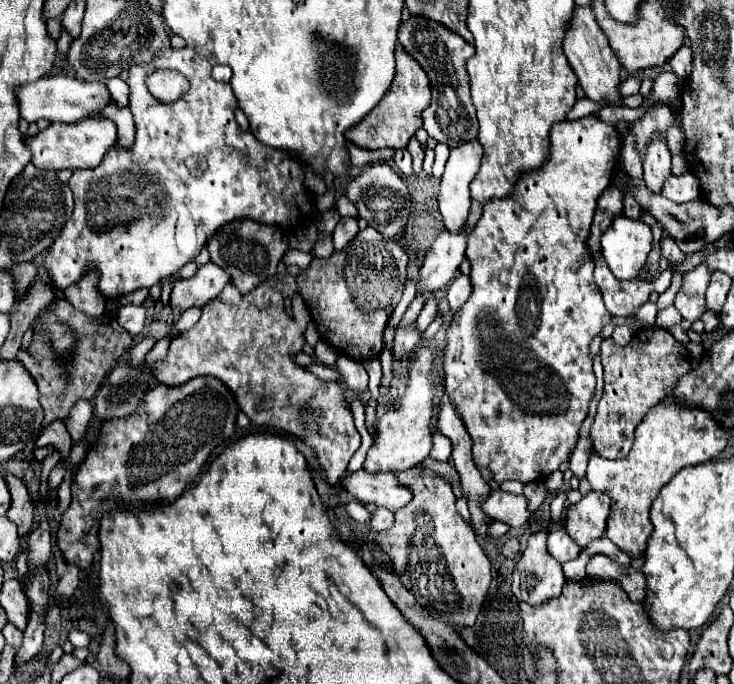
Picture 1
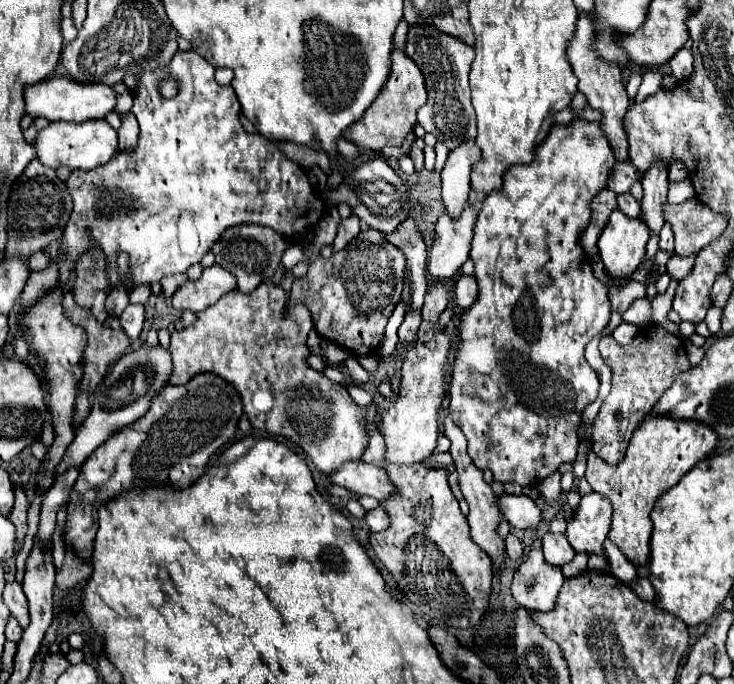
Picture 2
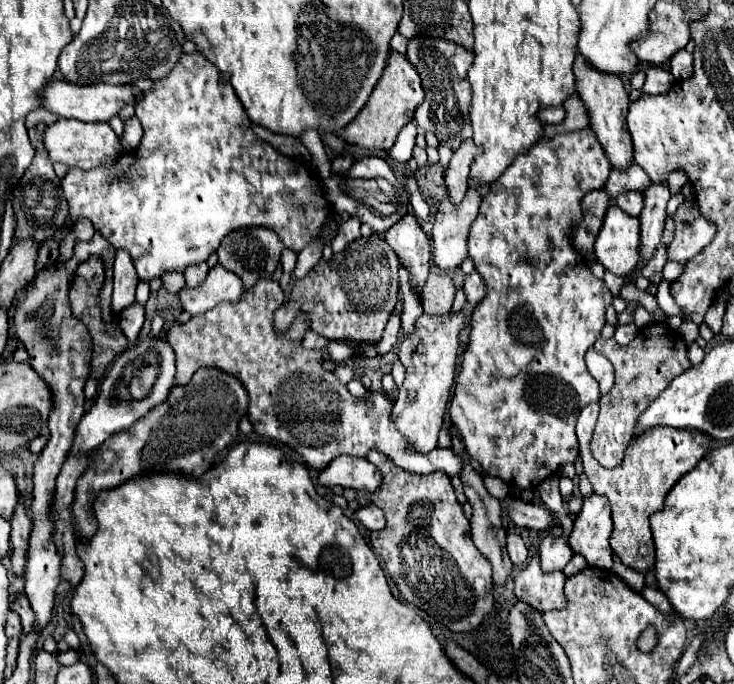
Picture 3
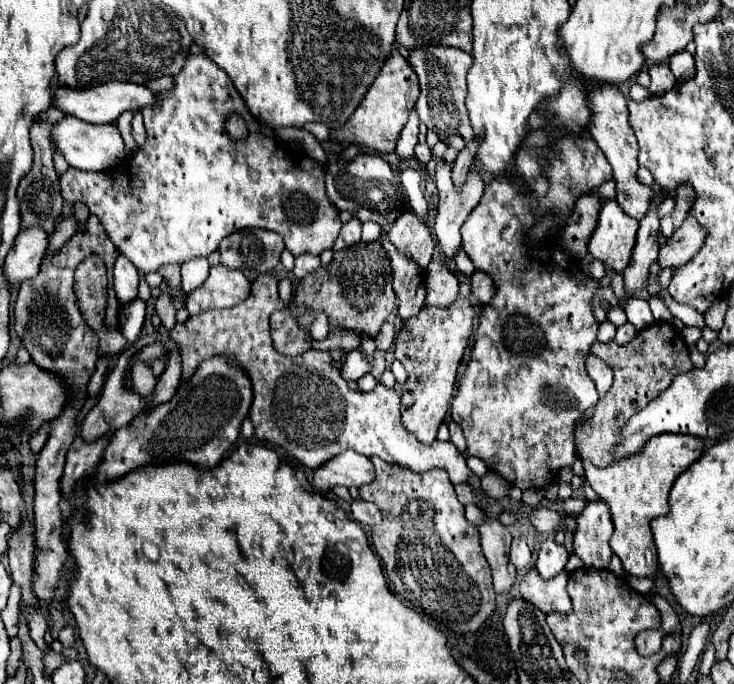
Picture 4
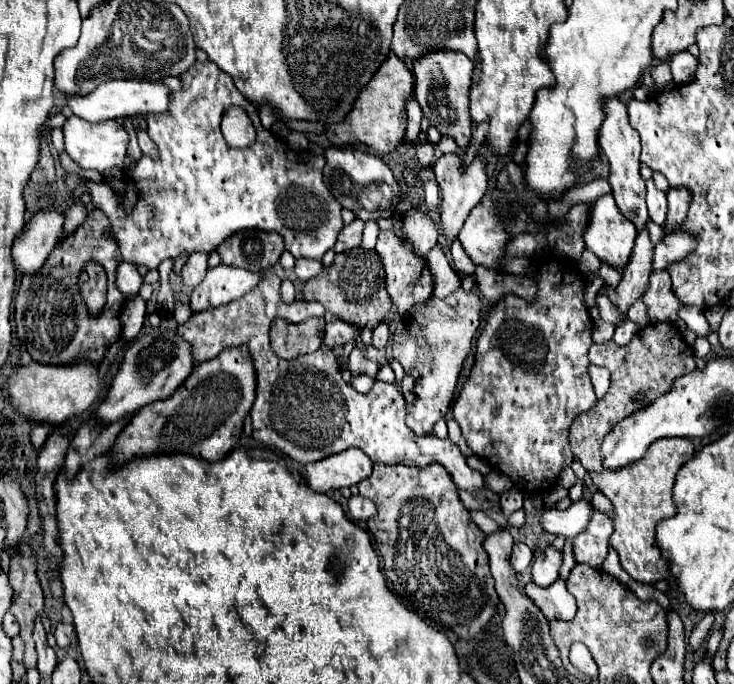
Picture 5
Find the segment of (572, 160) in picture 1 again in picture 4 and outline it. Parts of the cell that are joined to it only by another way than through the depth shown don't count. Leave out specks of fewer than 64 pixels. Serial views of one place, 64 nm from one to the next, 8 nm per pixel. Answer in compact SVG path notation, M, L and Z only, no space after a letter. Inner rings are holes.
M588 132L578 138L560 138L550 150L520 148L514 166L516 176L498 176L486 186L480 204L472 210L472 216L468 216L462 228L464 252L478 270L492 276L496 294L482 306L470 360L452 400L452 420L460 424L466 436L468 456L480 458L488 470L500 474L520 490L526 490L544 486L556 478L560 468L570 466L576 460L576 420L586 408L598 402L596 386L588 376L584 362L590 354L590 346L596 342L600 326L592 308L600 282L584 274L578 268L578 260L566 256L556 244L560 228L548 230L542 244L530 242L530 230L550 210L556 212L562 222L560 226L564 226L578 196L608 182L612 178L612 168ZM522 184L528 186L528 192L522 192Z

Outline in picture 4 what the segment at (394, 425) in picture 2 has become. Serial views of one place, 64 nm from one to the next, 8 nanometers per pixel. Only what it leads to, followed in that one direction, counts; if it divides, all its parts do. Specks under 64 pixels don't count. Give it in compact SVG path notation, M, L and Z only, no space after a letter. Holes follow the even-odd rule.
M456 298L452 308L448 310L424 308L416 318L406 320L396 336L394 354L408 372L408 380L402 384L402 396L400 396L402 424L422 444L432 444L436 440L438 426L446 418L448 406L454 396L458 364L464 356L468 336L472 334L474 316L476 314L472 306L466 302L466 298ZM430 312L438 312L438 316L432 318L432 322L430 322Z

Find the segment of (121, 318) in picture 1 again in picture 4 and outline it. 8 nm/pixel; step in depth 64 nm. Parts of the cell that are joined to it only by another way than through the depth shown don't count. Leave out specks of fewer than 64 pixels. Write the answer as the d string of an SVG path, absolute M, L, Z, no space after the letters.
M132 300L130 304L124 304L120 308L120 314L118 314L120 330L124 332L130 344L138 338L144 324L144 316L146 316L146 304L142 300Z

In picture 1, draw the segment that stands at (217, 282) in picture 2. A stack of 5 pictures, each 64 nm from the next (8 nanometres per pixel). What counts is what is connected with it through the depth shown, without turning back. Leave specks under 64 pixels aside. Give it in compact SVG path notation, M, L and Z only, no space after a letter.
M208 262L204 266L198 266L198 272L192 278L176 278L170 294L170 308L174 314L180 314L192 306L202 308L208 304L208 300L214 300L228 282L228 272L216 268L216 264Z

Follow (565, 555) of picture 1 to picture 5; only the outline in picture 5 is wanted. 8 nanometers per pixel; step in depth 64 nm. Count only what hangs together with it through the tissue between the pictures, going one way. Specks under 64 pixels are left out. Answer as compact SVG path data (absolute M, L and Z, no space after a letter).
M546 546L542 554L532 564L532 580L540 586L548 586L558 580L558 570L562 566L562 552L554 546Z

